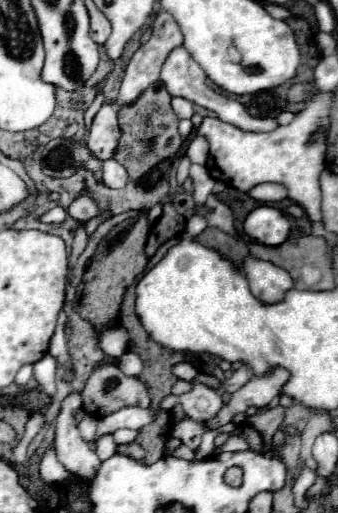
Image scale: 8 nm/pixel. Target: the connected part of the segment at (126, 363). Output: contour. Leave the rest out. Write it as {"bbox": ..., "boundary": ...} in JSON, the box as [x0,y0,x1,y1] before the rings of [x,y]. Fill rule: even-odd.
{"bbox":[117,351,143,375],"boundary":[[[127,351],[123,353],[119,359],[117,359],[117,367],[125,373],[125,375],[139,375],[141,369],[143,369],[143,359],[133,353],[133,351]]]}

